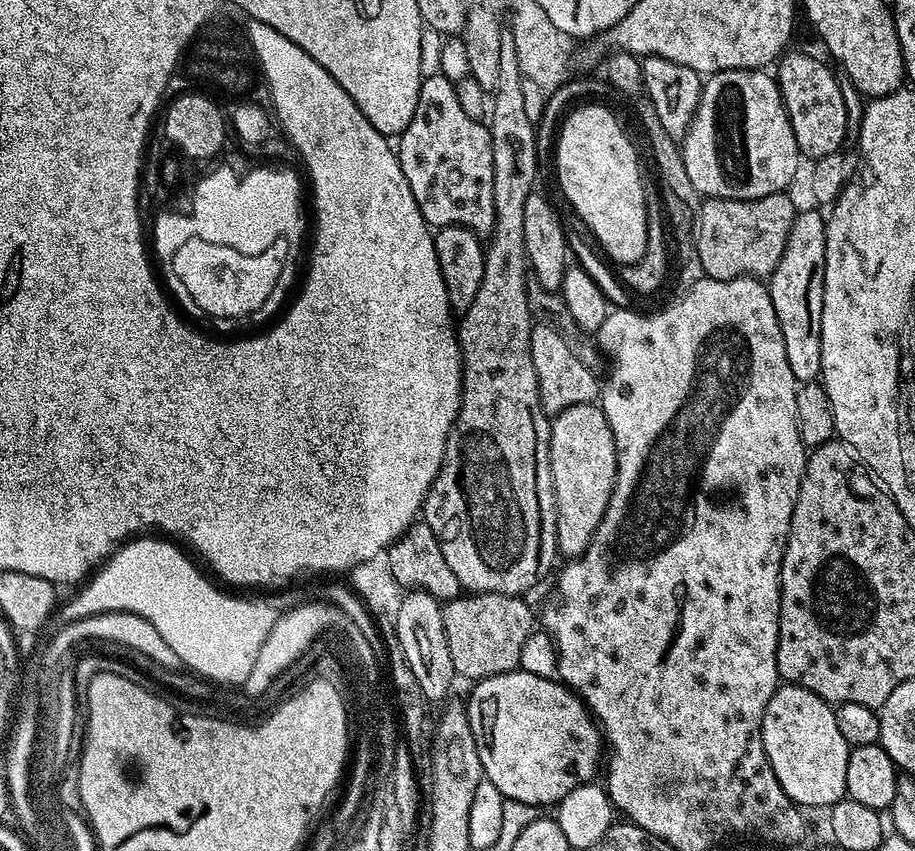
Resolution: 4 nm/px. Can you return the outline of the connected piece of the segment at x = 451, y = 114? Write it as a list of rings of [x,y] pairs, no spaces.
[[[441,74],[425,75],[420,82],[420,97],[410,126],[398,137],[398,155],[402,174],[410,182],[410,194],[418,202],[422,218],[433,229],[469,228],[477,234],[491,233],[494,218],[494,154],[490,146],[487,123],[462,112],[456,84]]]

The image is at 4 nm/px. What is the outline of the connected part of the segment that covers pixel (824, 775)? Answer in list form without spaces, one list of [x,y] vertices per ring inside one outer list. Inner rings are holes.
[[[787,682],[781,683],[777,687],[776,692],[770,698],[770,702],[766,706],[766,714],[762,718],[762,742],[766,750],[766,758],[770,762],[770,766],[774,770],[774,774],[778,778],[778,782],[782,786],[782,790],[786,790],[786,794],[795,804],[803,806],[805,809],[810,807],[826,807],[837,804],[846,796],[846,762],[848,761],[848,753],[850,746],[846,742],[846,738],[842,738],[842,733],[838,730],[838,722],[836,721],[836,714],[833,705],[829,704],[818,694],[814,694],[809,688],[804,688],[800,684],[789,684]]]

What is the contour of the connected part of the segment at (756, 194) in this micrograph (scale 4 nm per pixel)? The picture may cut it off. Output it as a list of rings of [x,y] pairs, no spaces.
[[[735,68],[729,72],[711,73],[703,81],[698,110],[682,141],[682,155],[686,162],[686,175],[690,182],[694,182],[694,190],[701,197],[753,200],[785,191],[798,169],[801,155],[779,84],[764,70]]]

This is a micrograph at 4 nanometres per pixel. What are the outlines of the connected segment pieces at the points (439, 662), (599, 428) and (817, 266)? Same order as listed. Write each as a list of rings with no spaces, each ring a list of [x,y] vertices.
[[[416,589],[407,591],[401,600],[396,620],[398,648],[402,652],[417,684],[417,691],[427,703],[443,703],[456,682],[450,648],[446,646],[445,627],[442,625],[443,607],[432,595]]]
[[[596,402],[570,406],[551,417],[550,423],[552,429],[548,457],[556,499],[556,546],[561,557],[575,558],[581,556],[590,546],[590,538],[594,538],[598,522],[604,520],[610,494],[616,488],[616,443],[610,430],[610,422],[606,422],[606,414]]]
[[[797,211],[794,222],[790,226],[790,234],[786,242],[786,250],[782,250],[782,258],[778,266],[772,271],[770,279],[767,281],[768,293],[774,302],[774,314],[778,318],[778,326],[782,330],[782,342],[786,346],[786,362],[790,362],[790,374],[801,385],[811,384],[820,380],[820,367],[822,366],[822,298],[824,297],[824,271],[826,270],[826,220],[823,215],[819,216],[819,211]]]

